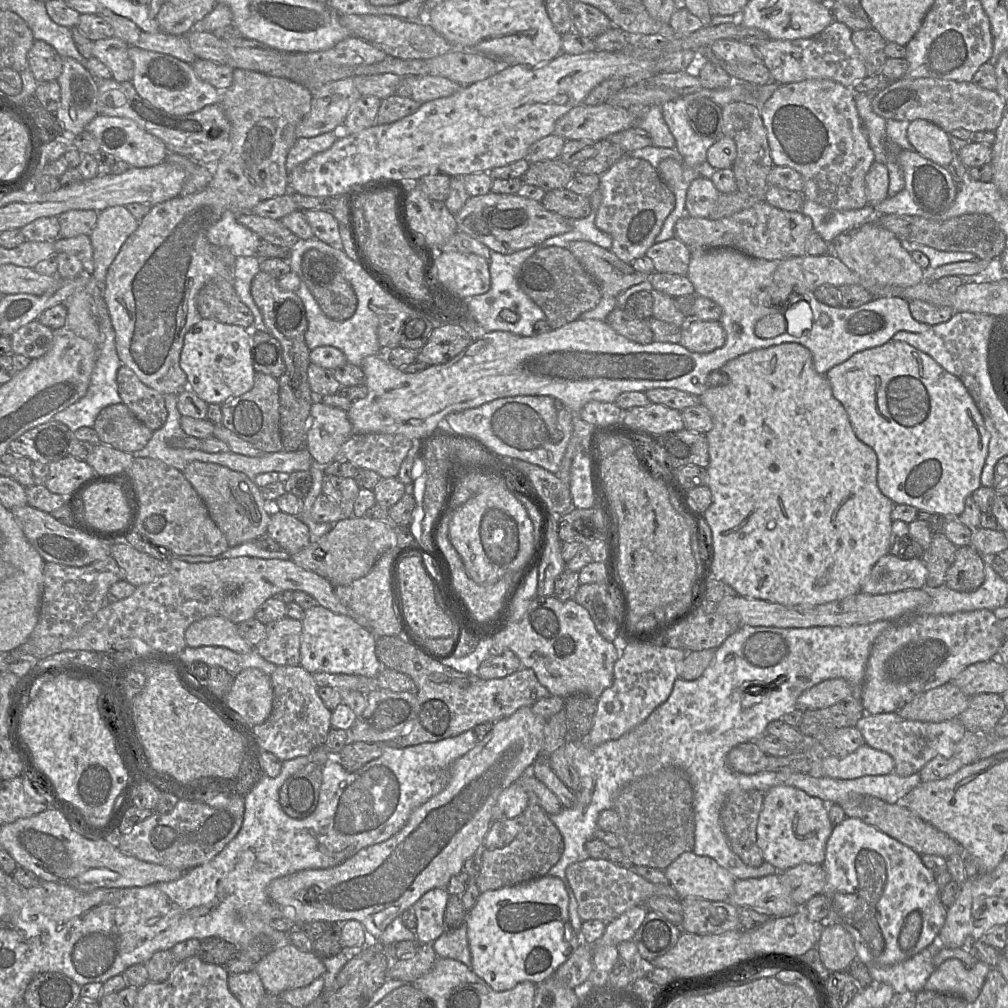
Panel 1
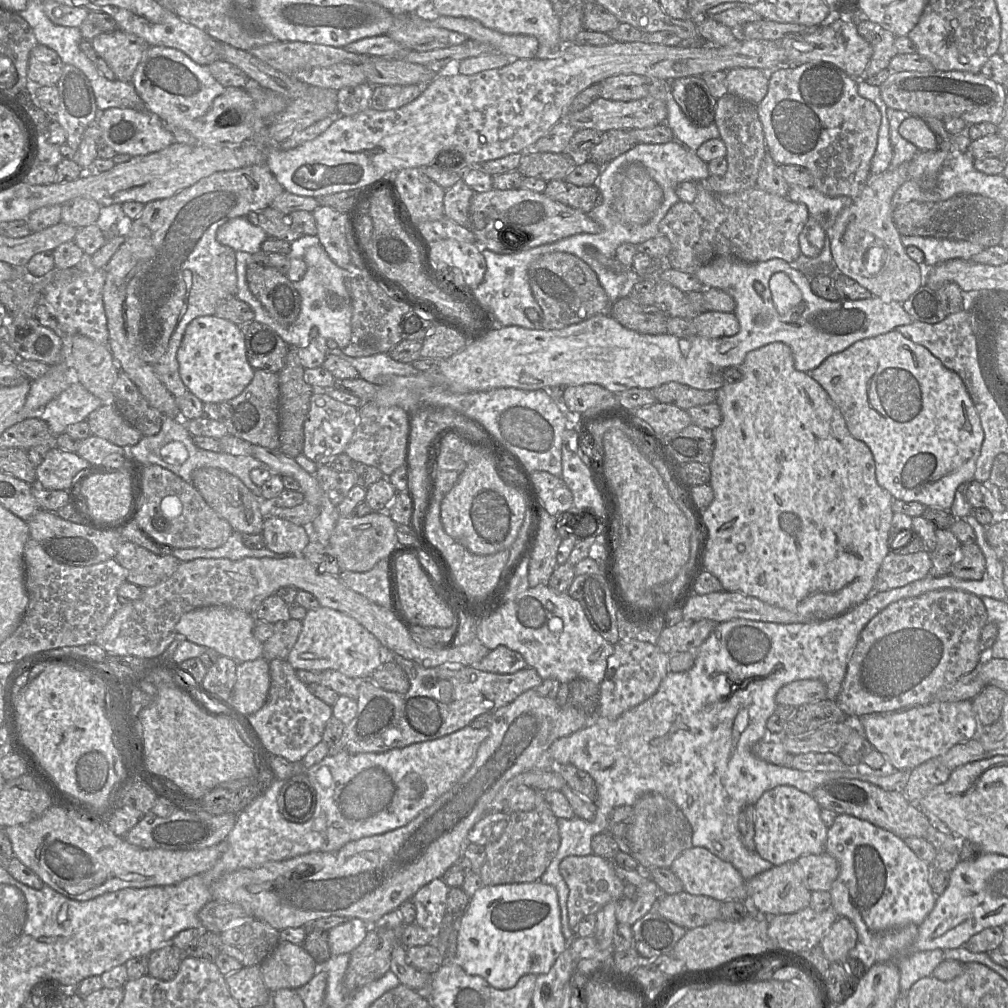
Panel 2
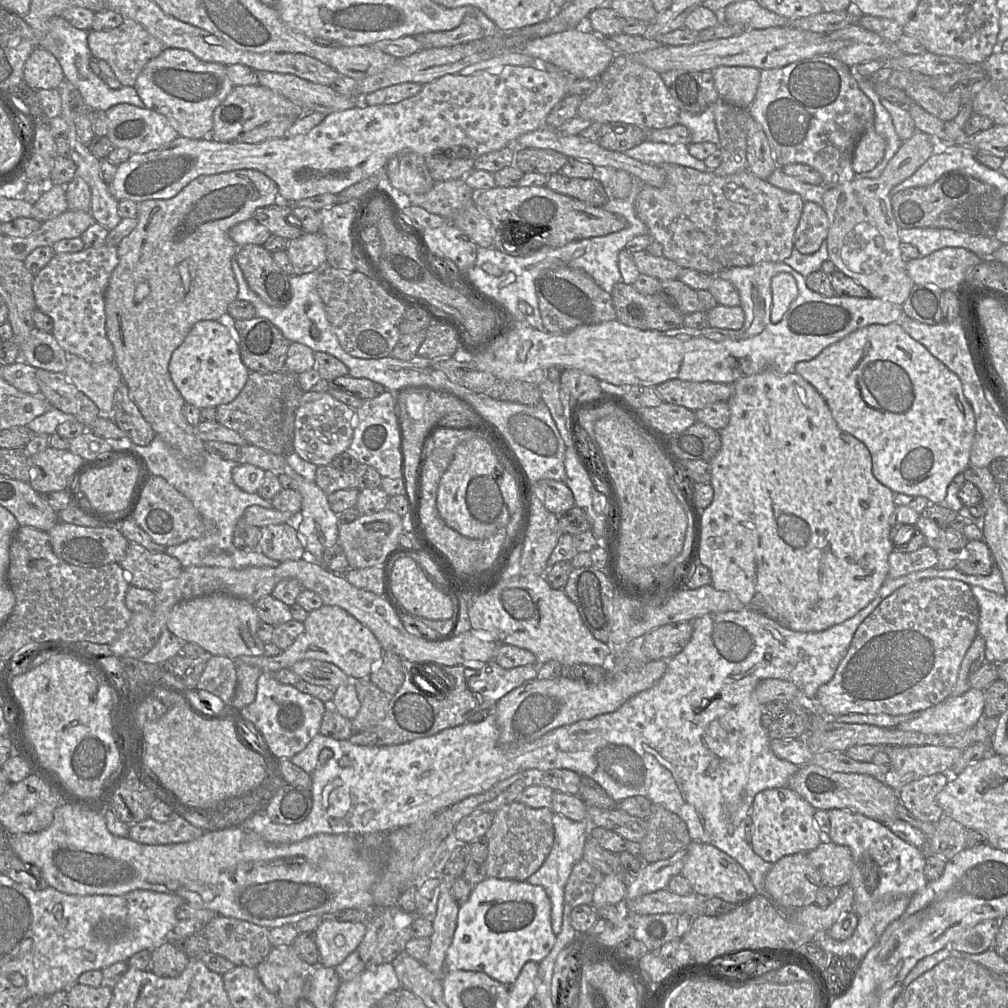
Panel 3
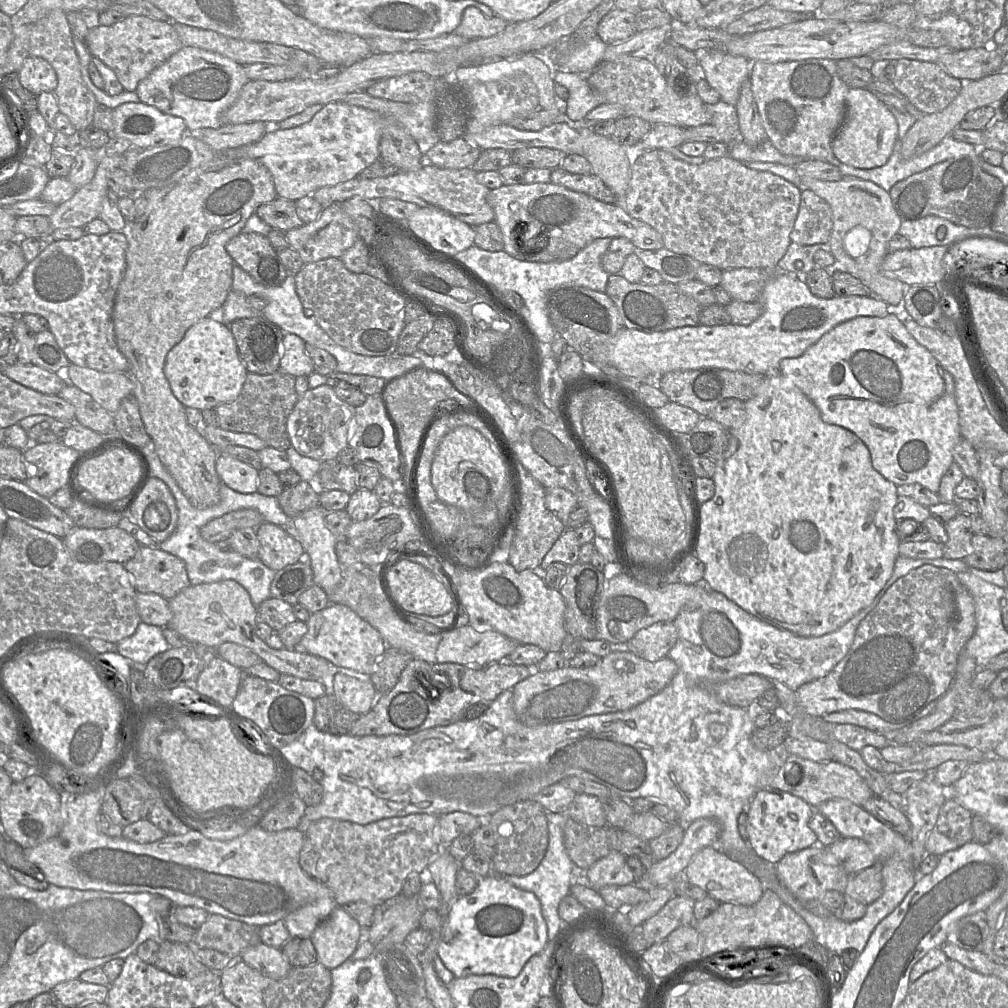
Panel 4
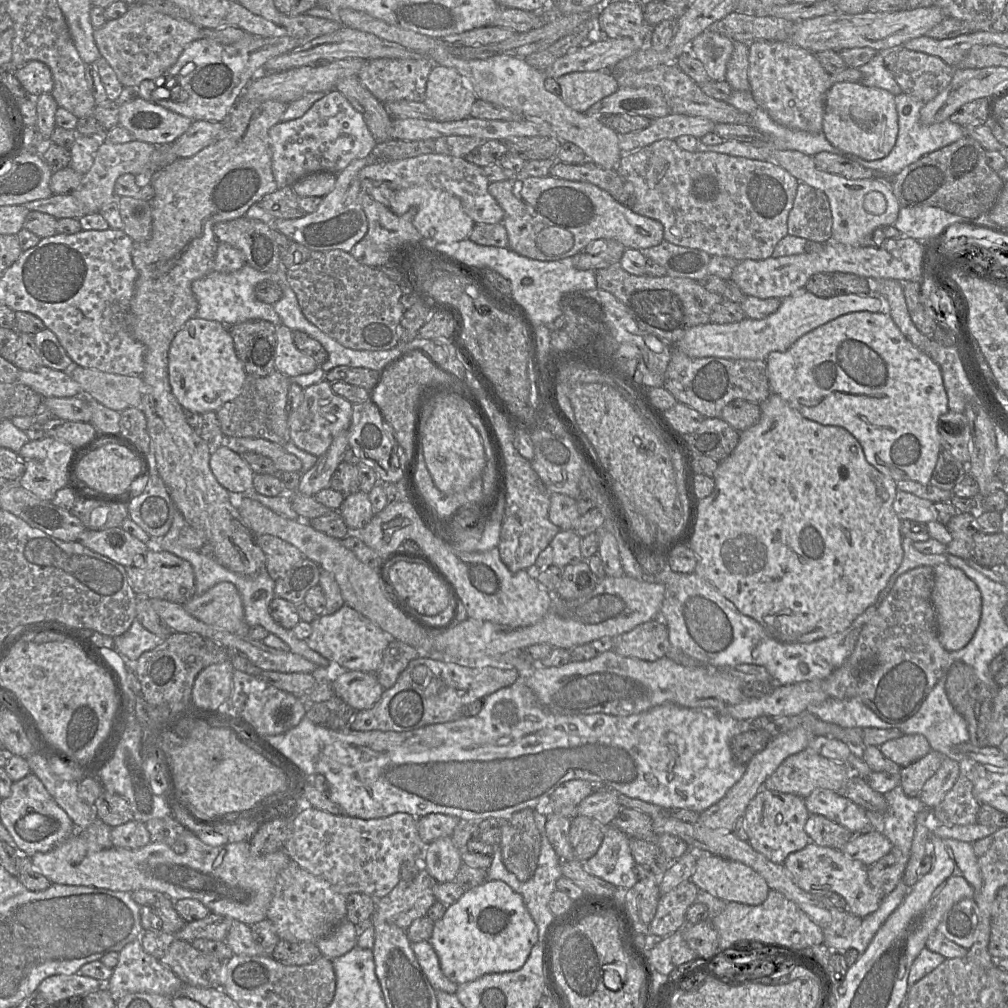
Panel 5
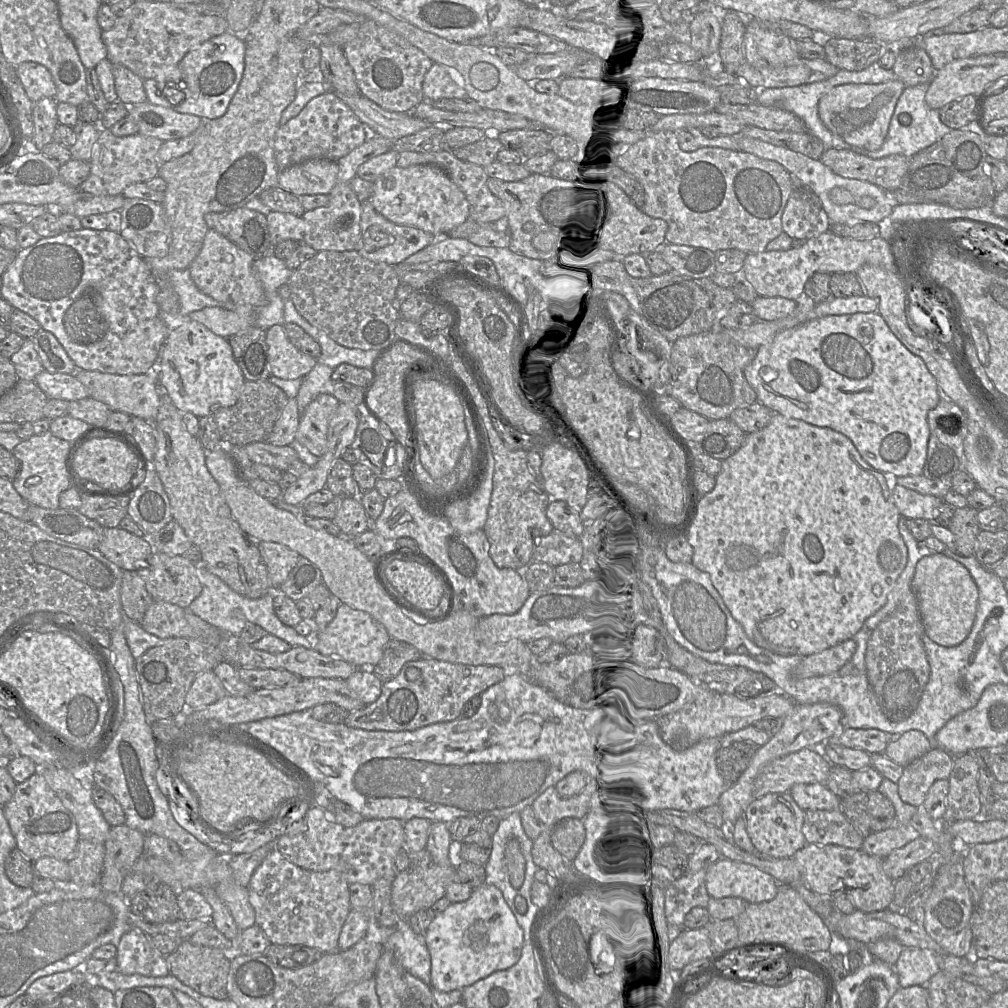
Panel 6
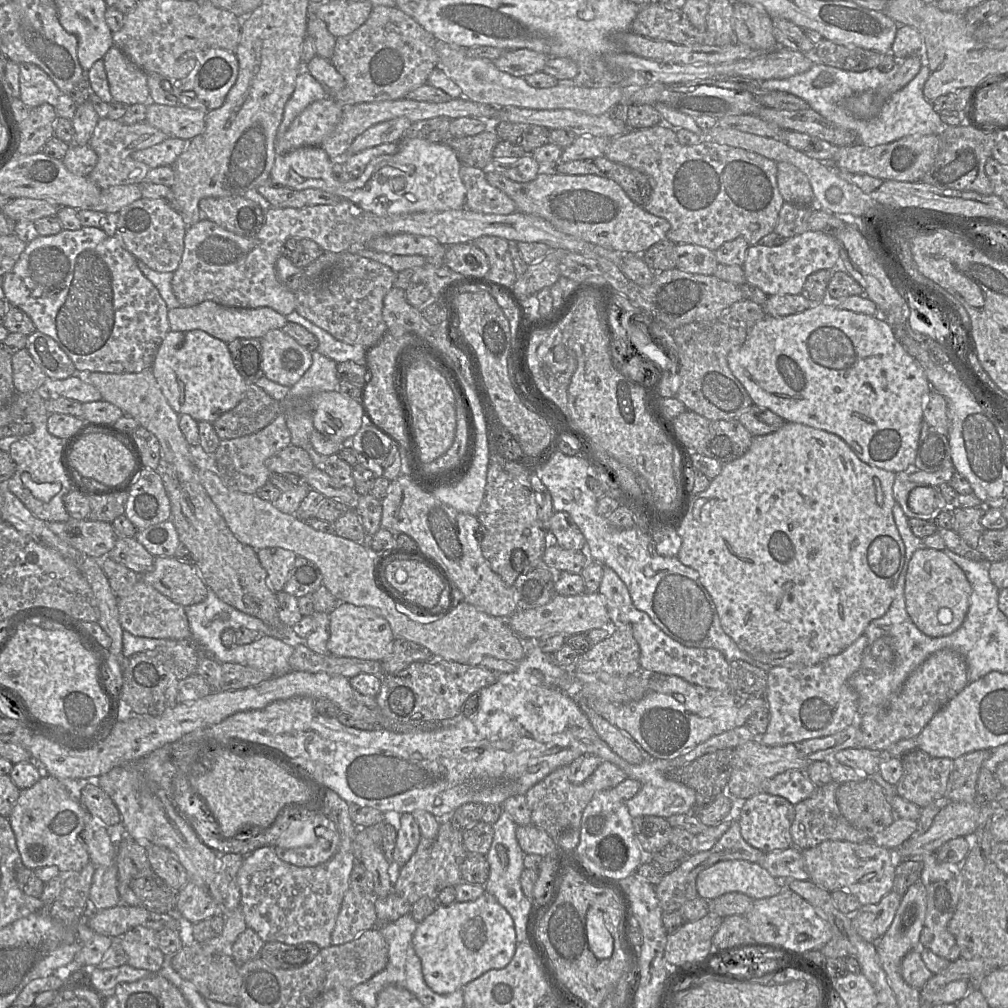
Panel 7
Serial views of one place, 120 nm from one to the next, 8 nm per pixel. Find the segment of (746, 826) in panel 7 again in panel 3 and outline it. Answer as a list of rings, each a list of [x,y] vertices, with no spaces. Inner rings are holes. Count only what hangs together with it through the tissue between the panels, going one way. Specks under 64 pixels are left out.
[[[789,787],[765,789],[757,793],[749,813],[752,820],[752,849],[771,864],[787,855],[814,850],[821,842],[828,841],[815,824],[815,811],[809,802]]]

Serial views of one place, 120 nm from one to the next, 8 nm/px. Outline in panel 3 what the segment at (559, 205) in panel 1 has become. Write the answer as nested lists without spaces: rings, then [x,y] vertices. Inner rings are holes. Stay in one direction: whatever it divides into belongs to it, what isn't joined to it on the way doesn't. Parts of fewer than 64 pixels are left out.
[[[562,172],[549,176],[546,186],[551,190],[575,198],[593,206],[603,206],[609,200],[609,195],[599,179],[570,178]]]

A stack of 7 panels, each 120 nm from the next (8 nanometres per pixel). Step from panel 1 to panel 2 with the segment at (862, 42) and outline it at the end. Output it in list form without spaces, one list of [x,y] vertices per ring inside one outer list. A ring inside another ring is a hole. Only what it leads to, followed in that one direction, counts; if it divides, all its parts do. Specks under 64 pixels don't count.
[[[868,19],[857,22],[857,31],[873,48],[873,54],[865,69],[864,77],[872,76],[888,68],[891,59],[897,55],[894,44],[896,36]]]

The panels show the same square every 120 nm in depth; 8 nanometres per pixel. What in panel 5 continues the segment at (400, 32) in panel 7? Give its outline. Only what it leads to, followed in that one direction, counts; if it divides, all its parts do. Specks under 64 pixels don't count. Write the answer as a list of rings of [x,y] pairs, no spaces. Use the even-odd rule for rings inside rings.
[[[378,58],[367,60],[358,77],[381,103],[398,100],[424,102],[427,80],[433,65],[428,58],[419,60]]]

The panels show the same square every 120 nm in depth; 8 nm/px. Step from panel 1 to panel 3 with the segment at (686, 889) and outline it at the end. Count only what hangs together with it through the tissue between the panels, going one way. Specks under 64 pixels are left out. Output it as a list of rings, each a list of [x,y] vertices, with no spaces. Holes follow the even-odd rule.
[[[693,841],[686,849],[687,857],[681,875],[687,879],[694,893],[704,898],[720,898],[734,905],[741,904],[756,894],[746,871],[724,852],[710,844]]]

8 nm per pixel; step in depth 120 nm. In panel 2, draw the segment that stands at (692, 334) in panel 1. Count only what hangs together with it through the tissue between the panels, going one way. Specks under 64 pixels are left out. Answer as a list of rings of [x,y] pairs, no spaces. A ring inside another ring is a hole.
[[[705,311],[693,318],[696,335],[705,338],[733,336],[740,326],[733,312]]]

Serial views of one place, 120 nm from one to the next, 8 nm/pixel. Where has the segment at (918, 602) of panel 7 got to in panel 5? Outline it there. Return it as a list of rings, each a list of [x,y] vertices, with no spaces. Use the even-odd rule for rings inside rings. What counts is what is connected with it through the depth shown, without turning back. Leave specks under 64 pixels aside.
[[[938,564],[933,567],[933,571],[931,600],[935,610],[939,640],[948,652],[957,651],[969,643],[977,630],[982,611],[981,593],[977,585],[959,568],[950,564]]]

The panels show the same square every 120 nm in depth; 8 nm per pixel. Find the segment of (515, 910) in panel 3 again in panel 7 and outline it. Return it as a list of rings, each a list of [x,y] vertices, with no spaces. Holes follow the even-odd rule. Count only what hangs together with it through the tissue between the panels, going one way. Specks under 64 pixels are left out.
[[[488,892],[475,901],[438,906],[420,922],[413,936],[413,946],[422,964],[427,985],[445,995],[464,988],[492,969],[502,969],[512,960],[517,946],[514,920]]]

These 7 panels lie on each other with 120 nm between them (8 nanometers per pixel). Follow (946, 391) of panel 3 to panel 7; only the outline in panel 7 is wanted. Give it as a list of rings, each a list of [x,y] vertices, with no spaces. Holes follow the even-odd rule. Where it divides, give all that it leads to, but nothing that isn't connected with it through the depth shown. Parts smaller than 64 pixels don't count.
[[[827,300],[798,314],[766,316],[748,329],[746,340],[729,352],[727,362],[753,404],[771,410],[786,422],[837,435],[868,465],[892,472],[913,467],[930,383],[919,362],[905,351],[880,315],[840,309]]]

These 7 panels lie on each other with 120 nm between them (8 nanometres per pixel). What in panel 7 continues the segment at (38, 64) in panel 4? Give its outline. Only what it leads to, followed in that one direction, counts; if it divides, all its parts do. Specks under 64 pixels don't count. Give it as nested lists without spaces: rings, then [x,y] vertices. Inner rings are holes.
[[[33,63],[19,64],[19,99],[28,107],[34,108],[48,103],[57,106],[61,91],[50,77]]]

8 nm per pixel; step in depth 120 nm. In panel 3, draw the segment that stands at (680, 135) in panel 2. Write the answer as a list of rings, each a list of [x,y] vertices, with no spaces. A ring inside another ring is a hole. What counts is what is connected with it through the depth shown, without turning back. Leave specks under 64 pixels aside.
[[[709,104],[709,106],[699,114],[681,111],[679,124],[689,129],[692,135],[692,143],[711,142],[719,146],[720,138],[715,122],[713,104]]]

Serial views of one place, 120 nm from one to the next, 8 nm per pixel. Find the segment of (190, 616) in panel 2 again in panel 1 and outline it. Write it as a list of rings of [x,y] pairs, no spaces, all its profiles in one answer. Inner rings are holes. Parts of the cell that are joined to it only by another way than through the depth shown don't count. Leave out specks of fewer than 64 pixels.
[[[208,616],[191,623],[185,631],[189,647],[220,646],[237,653],[248,653],[255,646],[241,637],[237,624],[221,616]]]

